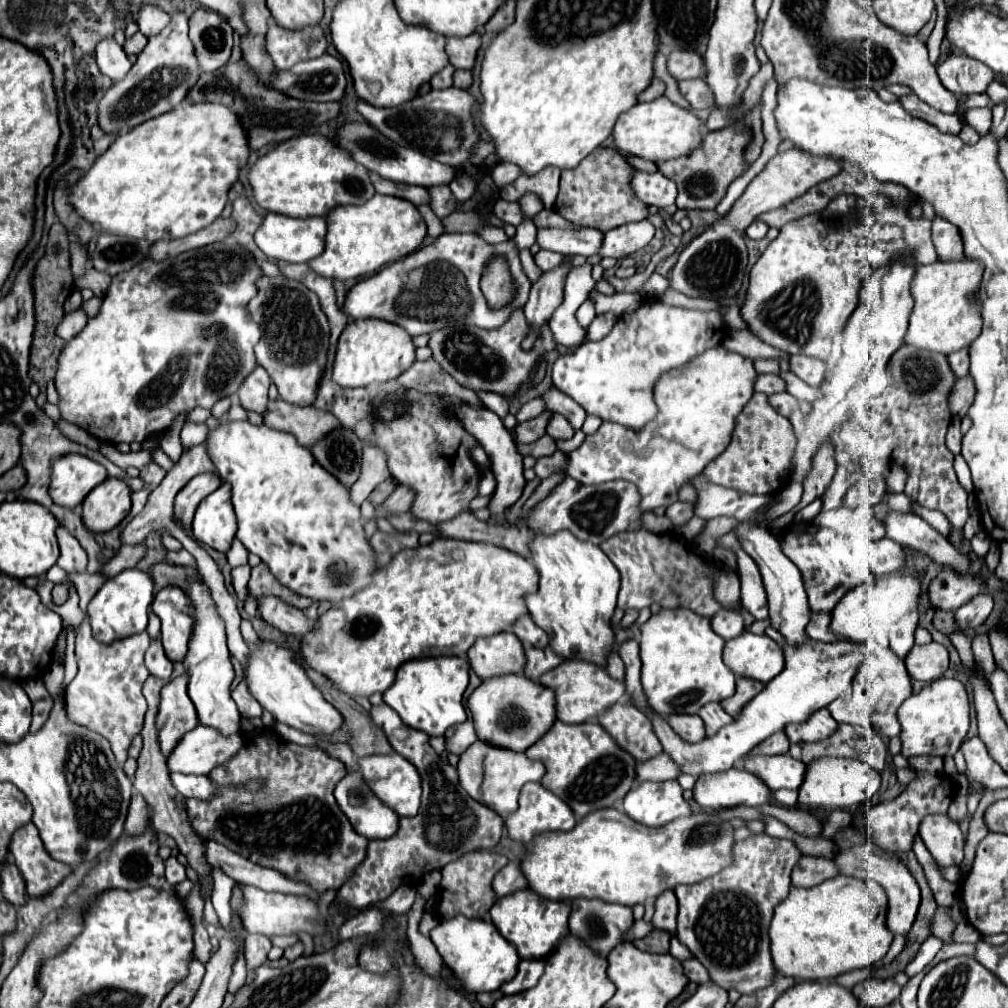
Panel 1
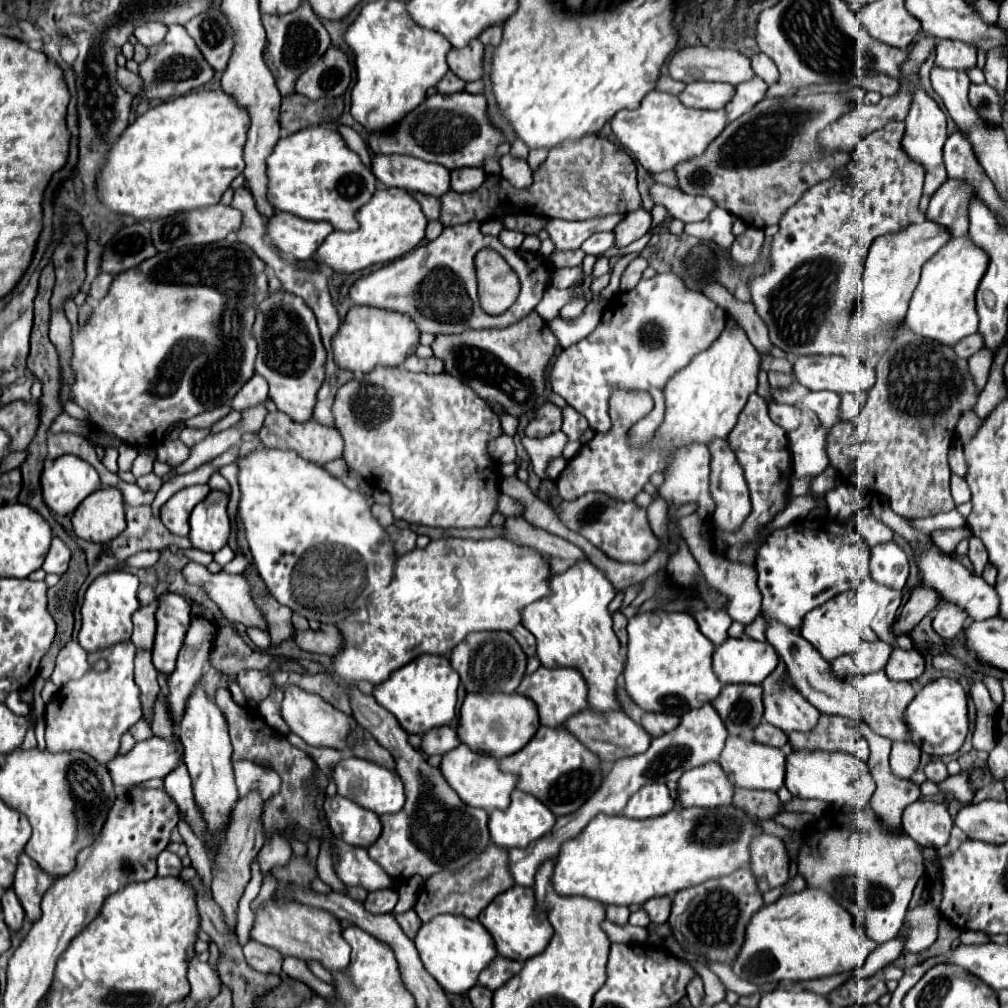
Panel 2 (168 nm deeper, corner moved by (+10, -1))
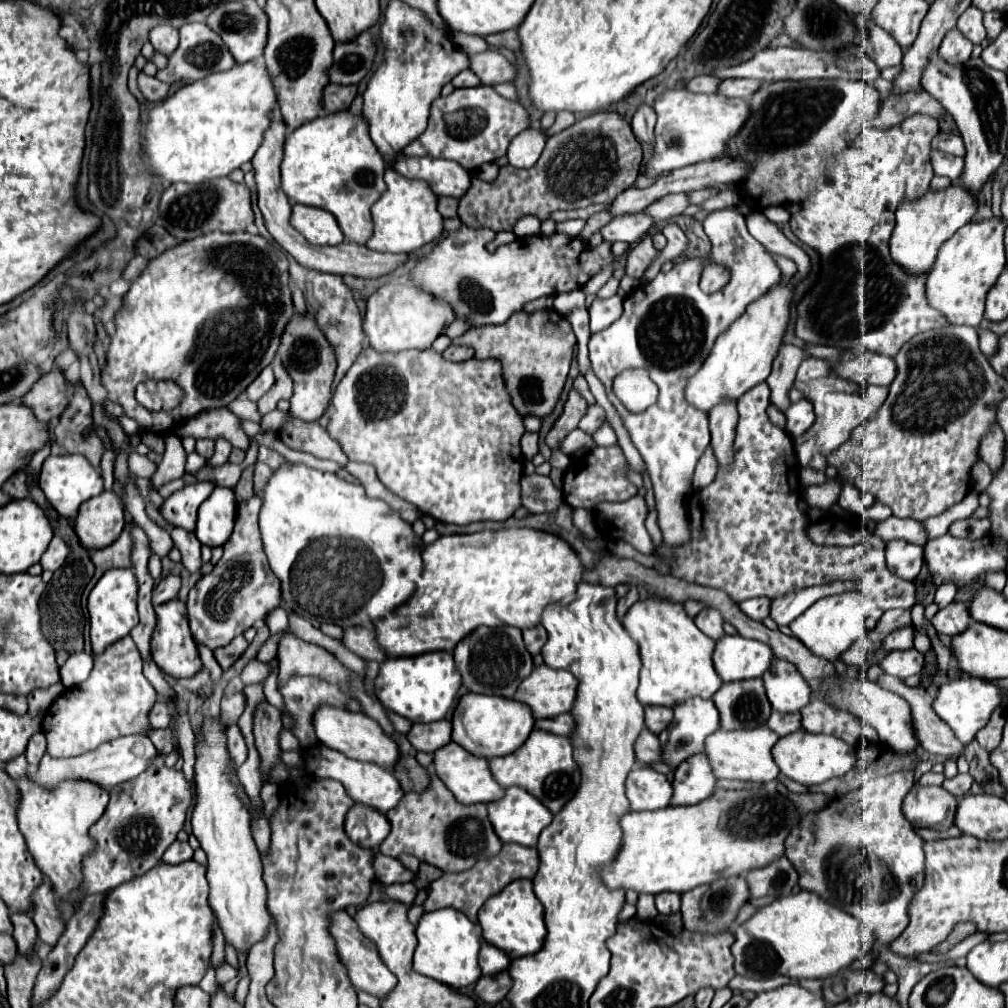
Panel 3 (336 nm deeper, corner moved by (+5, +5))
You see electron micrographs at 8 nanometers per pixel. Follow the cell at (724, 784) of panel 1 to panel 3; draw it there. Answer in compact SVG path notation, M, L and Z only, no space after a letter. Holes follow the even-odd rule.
M703 753L689 757L677 765L673 773L671 805L693 805L707 799L715 791L715 777Z

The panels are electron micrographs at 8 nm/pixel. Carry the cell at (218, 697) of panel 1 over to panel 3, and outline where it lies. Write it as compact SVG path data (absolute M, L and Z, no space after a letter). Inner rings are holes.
M209 719L203 727L203 739L197 741L195 781L197 803L193 809L193 835L199 839L201 849L207 853L207 881L209 881L209 905L217 915L219 929L225 943L237 953L249 953L249 949L263 941L271 915L267 913L267 889L261 879L261 859L251 837L249 813L235 795L235 787L227 775L227 739L219 719Z

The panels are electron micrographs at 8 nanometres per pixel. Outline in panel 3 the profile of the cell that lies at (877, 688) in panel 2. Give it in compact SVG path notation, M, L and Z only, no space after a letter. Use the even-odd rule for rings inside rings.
M879 675L877 683L911 705L913 713L913 727L919 737L919 745L923 745L925 751L933 755L943 755L943 757L959 757L965 751L965 745L957 741L955 733L933 713L933 697L923 689L923 687L907 687L901 679L895 679L891 675Z

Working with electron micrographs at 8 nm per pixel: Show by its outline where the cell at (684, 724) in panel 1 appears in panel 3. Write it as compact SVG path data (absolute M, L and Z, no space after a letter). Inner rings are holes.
M645 707L645 725L655 735L659 735L669 725L671 719L673 719L671 707Z

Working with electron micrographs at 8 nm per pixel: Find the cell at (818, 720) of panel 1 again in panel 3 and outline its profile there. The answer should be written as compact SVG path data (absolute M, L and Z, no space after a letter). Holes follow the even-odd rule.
M773 659L769 671L763 675L763 683L769 701L777 711L783 713L801 711L811 699L809 685L803 681L801 673L797 673L797 669L789 665L789 661ZM773 681L777 683L773 685Z

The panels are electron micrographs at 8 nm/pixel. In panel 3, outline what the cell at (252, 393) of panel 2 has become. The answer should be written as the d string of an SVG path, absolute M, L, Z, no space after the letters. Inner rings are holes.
M269 367L269 369L263 369L261 371L261 377L257 377L257 381L253 381L253 385L249 385L249 389L245 391L247 393L247 397L251 399L251 401L257 401L257 399L261 399L269 389L271 389L271 385L275 383L275 379L273 379L273 369Z

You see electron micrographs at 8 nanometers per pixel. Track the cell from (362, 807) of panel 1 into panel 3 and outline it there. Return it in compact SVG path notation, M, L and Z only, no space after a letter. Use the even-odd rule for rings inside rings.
M355 803L345 817L345 833L353 843L367 849L377 849L389 835L389 821L377 809Z

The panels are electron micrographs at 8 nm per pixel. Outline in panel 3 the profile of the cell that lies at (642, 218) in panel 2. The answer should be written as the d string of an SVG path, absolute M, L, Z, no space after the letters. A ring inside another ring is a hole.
M675 193L675 195L665 195L659 201L655 201L653 205L649 205L649 209L645 209L655 221L669 221L671 217L683 213L689 207L689 197L687 193Z

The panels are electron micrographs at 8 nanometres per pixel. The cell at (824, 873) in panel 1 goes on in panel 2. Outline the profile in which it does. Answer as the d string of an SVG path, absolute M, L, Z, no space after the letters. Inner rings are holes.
M770 833L754 835L750 843L750 861L758 863L758 867L752 867L752 871L758 879L758 887L762 889L762 893L788 883L790 857L780 837Z

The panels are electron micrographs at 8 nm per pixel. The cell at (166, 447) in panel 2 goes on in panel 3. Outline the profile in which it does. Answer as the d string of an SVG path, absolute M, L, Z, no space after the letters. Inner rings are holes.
M191 453L191 455L187 455L187 465L185 465L185 469L187 469L187 473L197 475L197 473L203 469L205 463L207 463L207 459L203 459L199 453Z

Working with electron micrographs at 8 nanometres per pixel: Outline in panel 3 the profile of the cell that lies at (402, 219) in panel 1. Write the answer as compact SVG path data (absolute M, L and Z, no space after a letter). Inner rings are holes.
M393 169L385 171L387 191L383 197L373 205L373 223L375 231L373 237L365 247L373 251L389 251L389 253L411 253L443 233L443 217L437 211L437 195L429 189L425 181L413 181L407 177L397 175Z

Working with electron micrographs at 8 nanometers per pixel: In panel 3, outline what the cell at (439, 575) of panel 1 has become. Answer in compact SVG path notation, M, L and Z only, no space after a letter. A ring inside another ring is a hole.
M513 527L513 529L499 529L499 531L479 531L479 533L473 533L473 535L447 535L447 537L439 537L435 543L427 545L425 551L423 551L423 577L421 577L421 583L419 583L419 589L415 591L415 595L405 603L401 605L395 613L391 615L385 615L383 619L379 619L375 623L375 631L377 631L377 641L379 645L387 651L387 657L411 657L411 655L421 655L421 653L429 653L429 651L453 651L455 645L467 637L471 631L475 631L477 627L481 625L487 625L487 627L499 627L499 625L511 625L511 627L519 627L519 629L529 629L529 627L535 627L539 625L541 621L541 615L545 611L547 605L551 603L561 603L561 605L567 605L575 599L575 591L577 591L577 585L581 583L581 575L583 575L583 565L577 557L577 553L573 551L573 547L553 535L553 533L547 533L547 531L539 531L539 529L531 529L531 527Z

